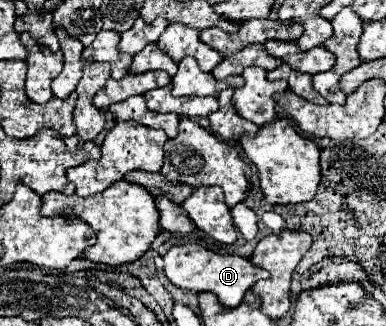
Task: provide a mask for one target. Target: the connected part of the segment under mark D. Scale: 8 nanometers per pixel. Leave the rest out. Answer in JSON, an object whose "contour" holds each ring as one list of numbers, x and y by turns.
{"contour":[[184,244,184,246,172,246,166,256,164,256,164,274,166,278,182,288,182,290,190,290,190,292,212,292,218,296,220,304,224,304,224,308,232,308,236,304,240,304,244,292,260,278,268,278,266,270,256,268,250,260,242,258,242,256,222,256,216,252,206,250,200,244]]}

